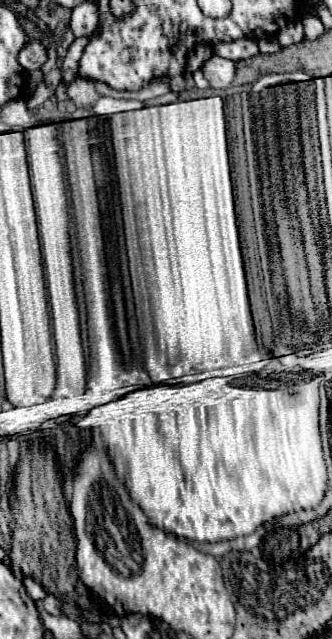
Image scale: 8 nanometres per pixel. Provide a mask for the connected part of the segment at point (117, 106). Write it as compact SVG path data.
M101 96L97 100L95 106L91 106L91 112L97 116L111 116L117 112L127 112L127 110L139 110L145 104L141 100L125 100L125 98L109 98L109 96Z

